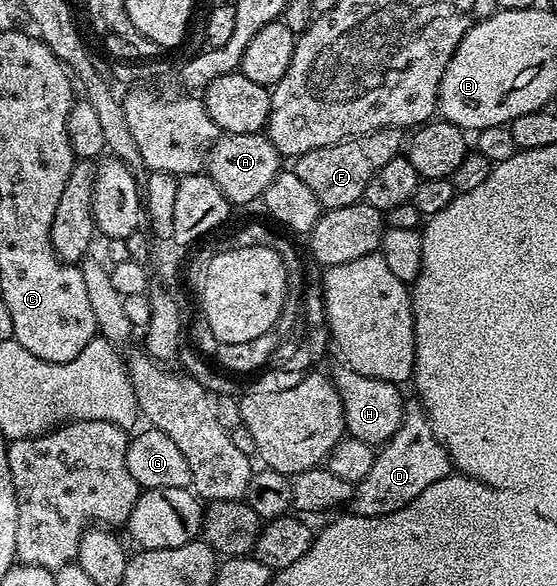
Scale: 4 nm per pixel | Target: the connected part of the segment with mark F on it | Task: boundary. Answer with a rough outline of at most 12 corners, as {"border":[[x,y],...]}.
{"border":[[386,126],[313,148],[297,176],[332,210],[363,201],[369,180],[400,157]]}

